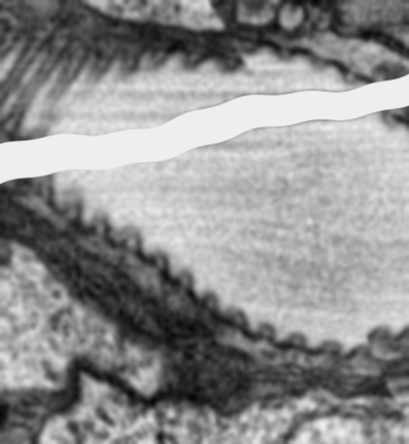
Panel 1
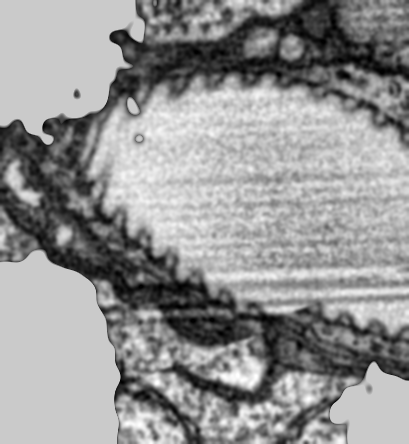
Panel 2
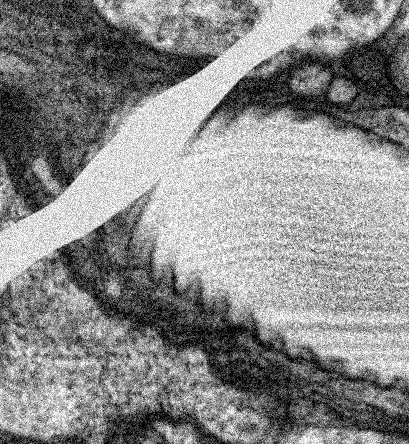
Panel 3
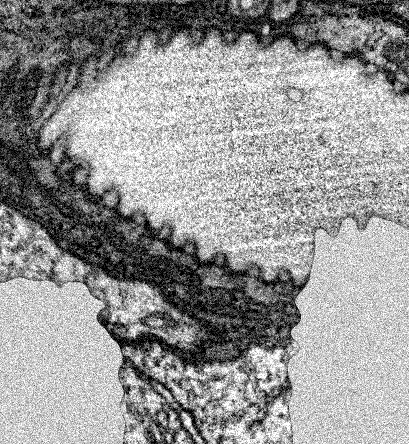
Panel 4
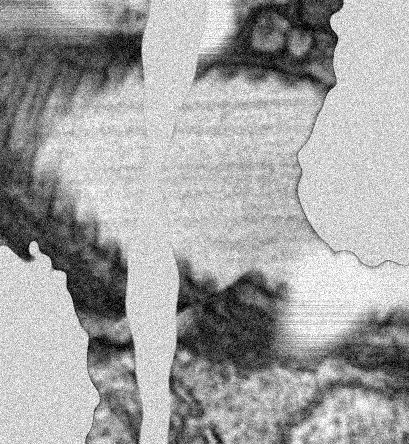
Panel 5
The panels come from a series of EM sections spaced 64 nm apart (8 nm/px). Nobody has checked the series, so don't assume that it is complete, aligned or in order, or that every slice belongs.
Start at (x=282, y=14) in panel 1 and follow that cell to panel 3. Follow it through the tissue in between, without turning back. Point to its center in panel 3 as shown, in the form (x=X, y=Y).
(x=344, y=91)

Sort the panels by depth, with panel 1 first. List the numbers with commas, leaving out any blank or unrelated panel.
1, 5, 4, 3, 2

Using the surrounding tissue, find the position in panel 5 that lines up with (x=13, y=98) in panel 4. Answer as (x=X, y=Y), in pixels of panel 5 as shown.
(x=6, y=120)

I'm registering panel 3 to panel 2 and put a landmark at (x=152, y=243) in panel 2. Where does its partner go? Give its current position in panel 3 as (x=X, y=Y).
(x=202, y=283)

